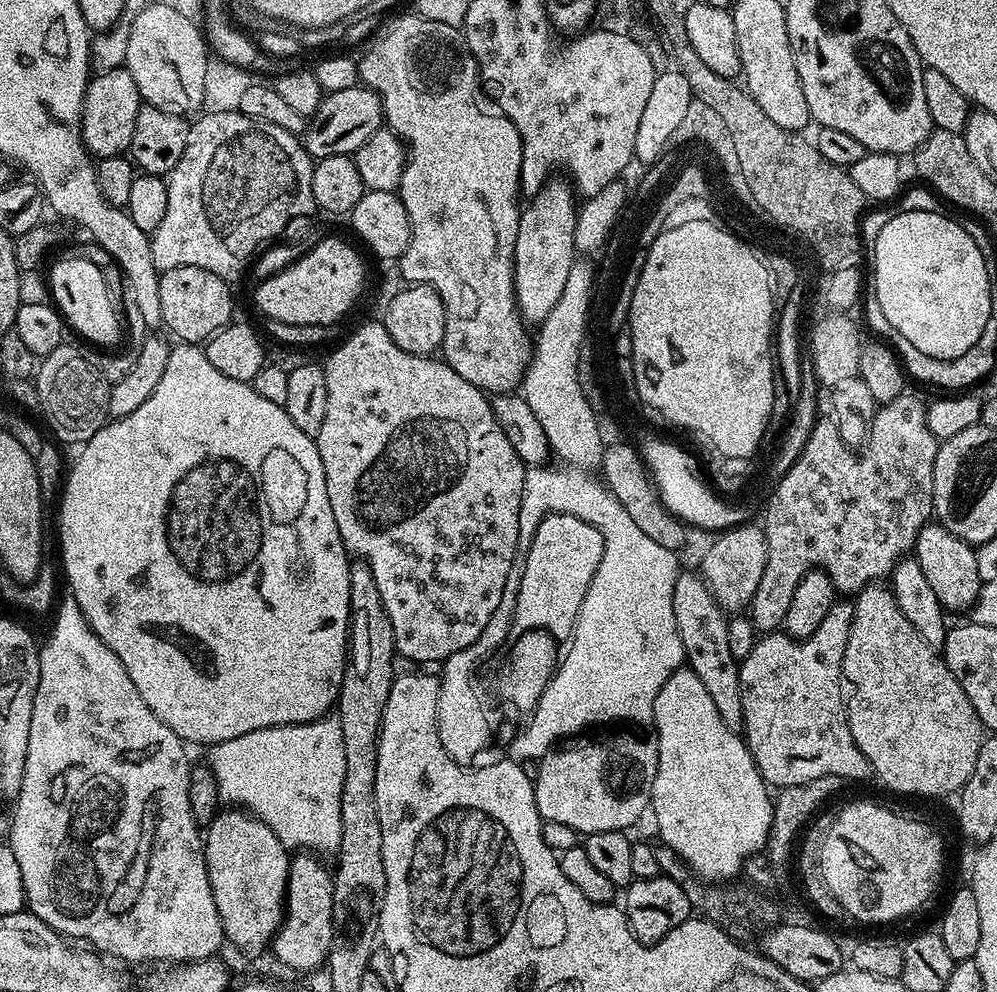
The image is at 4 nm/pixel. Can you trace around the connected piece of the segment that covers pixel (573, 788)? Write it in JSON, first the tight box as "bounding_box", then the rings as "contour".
{"bounding_box":[534,726,658,834],"contour":[[[648,726],[625,728],[628,728],[625,732],[616,732],[613,736],[596,736],[589,744],[580,744],[577,748],[557,747],[539,761],[540,769],[534,772],[534,798],[541,821],[561,824],[583,834],[624,832],[631,824],[639,822],[643,812],[649,811],[654,774],[658,774],[658,738]]]}

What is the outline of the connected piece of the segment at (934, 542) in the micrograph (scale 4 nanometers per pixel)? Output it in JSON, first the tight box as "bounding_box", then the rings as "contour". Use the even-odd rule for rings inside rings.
{"bounding_box":[914,522,981,613],"contour":[[[929,522],[921,528],[916,539],[914,558],[922,566],[926,582],[930,582],[934,594],[938,594],[938,602],[949,613],[956,612],[959,608],[967,609],[976,599],[981,586],[976,548],[950,534],[950,530],[946,530],[939,522]]]}

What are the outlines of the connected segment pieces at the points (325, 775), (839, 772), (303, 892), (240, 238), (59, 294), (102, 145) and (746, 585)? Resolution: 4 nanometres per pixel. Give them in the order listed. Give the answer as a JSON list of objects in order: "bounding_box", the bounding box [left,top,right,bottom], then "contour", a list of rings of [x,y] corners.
[{"bounding_box":[206,715,346,854],"contour":[[[339,715],[321,716],[319,720],[311,720],[309,724],[287,724],[266,730],[254,730],[250,734],[242,734],[242,738],[230,738],[230,742],[217,744],[209,752],[212,753],[209,754],[206,764],[212,769],[214,778],[218,782],[218,794],[225,805],[247,810],[262,822],[266,822],[266,826],[270,826],[270,830],[278,834],[278,838],[289,850],[307,850],[312,854],[324,854],[320,852],[335,853],[339,849],[342,838],[342,798],[340,795],[342,794],[342,782],[346,782],[346,750],[342,746],[342,726]]]},{"bounding_box":[739,603,870,789],"contour":[[[833,603],[826,618],[818,630],[805,640],[793,640],[792,637],[783,631],[777,630],[761,635],[756,641],[756,645],[750,650],[750,654],[746,654],[744,660],[739,661],[740,670],[740,697],[742,698],[742,718],[744,719],[744,727],[742,735],[747,743],[750,754],[754,758],[754,762],[758,766],[758,770],[762,774],[765,784],[773,789],[789,788],[790,786],[798,786],[802,782],[814,782],[814,778],[826,778],[827,776],[840,776],[846,782],[852,780],[864,780],[870,776],[868,760],[862,754],[862,750],[858,750],[858,746],[854,742],[854,738],[850,734],[850,726],[848,725],[848,709],[846,707],[846,692],[842,687],[842,658],[846,654],[846,638],[850,638],[850,626],[852,625],[852,609],[853,605]]]},{"bounding_box":[270,854,334,972],"contour":[[[296,854],[288,865],[288,895],[284,920],[270,945],[282,963],[296,972],[312,972],[323,965],[332,949],[332,886],[334,876],[324,869],[323,859],[312,854]]]},{"bounding_box":[151,110,317,282],"contour":[[[227,110],[211,112],[205,111],[205,116],[201,120],[192,120],[186,138],[186,148],[182,153],[182,158],[178,159],[178,164],[174,166],[172,172],[166,176],[168,186],[168,197],[166,198],[166,218],[162,218],[162,226],[158,226],[156,232],[151,233],[153,262],[157,272],[169,272],[182,266],[198,266],[202,270],[210,270],[210,274],[218,274],[218,278],[235,282],[244,271],[249,271],[254,257],[269,242],[275,241],[276,236],[291,220],[296,220],[299,216],[308,216],[311,212],[317,211],[314,202],[314,190],[312,189],[312,166],[313,157],[308,155],[303,143],[298,139],[297,133],[282,130],[282,126],[274,126],[270,122],[262,122],[254,118],[246,118],[239,110]]]},{"bounding_box":[48,254,122,350],"contour":[[[82,254],[68,256],[60,260],[48,272],[48,284],[52,287],[51,303],[58,309],[67,327],[72,328],[84,340],[92,344],[101,344],[108,350],[111,344],[120,340],[122,316],[118,306],[110,302],[110,293],[106,291],[106,278],[102,278],[101,265],[87,260]]]},{"bounding_box":[78,68,141,158],"contour":[[[115,68],[93,75],[84,95],[84,111],[78,117],[80,137],[84,139],[89,153],[96,158],[127,153],[141,105],[140,91],[127,68]]]},{"bounding_box":[698,522,766,614],"contour":[[[747,522],[721,531],[716,541],[704,552],[700,560],[698,571],[708,583],[709,590],[714,598],[724,609],[725,613],[736,614],[747,609],[751,605],[754,594],[758,590],[758,582],[762,582],[762,570],[766,570],[766,542],[764,541],[764,530],[759,523]]]}]

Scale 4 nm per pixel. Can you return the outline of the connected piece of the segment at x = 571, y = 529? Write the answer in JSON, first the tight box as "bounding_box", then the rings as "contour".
{"bounding_box":[512,512,603,642],"contour":[[[561,512],[544,516],[538,522],[538,530],[534,530],[529,553],[526,554],[525,569],[521,572],[512,620],[515,631],[521,633],[540,628],[549,632],[557,642],[567,641],[573,635],[580,607],[586,598],[586,590],[590,590],[590,582],[598,570],[598,562],[602,562],[603,549],[602,534],[594,526],[590,526],[590,522],[582,522],[582,518],[574,518]]]}

